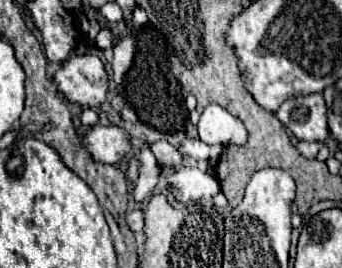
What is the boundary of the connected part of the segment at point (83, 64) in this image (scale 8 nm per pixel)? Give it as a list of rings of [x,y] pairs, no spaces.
[[[95,54],[69,56],[53,74],[53,84],[67,102],[91,110],[97,110],[107,96],[107,74]]]

